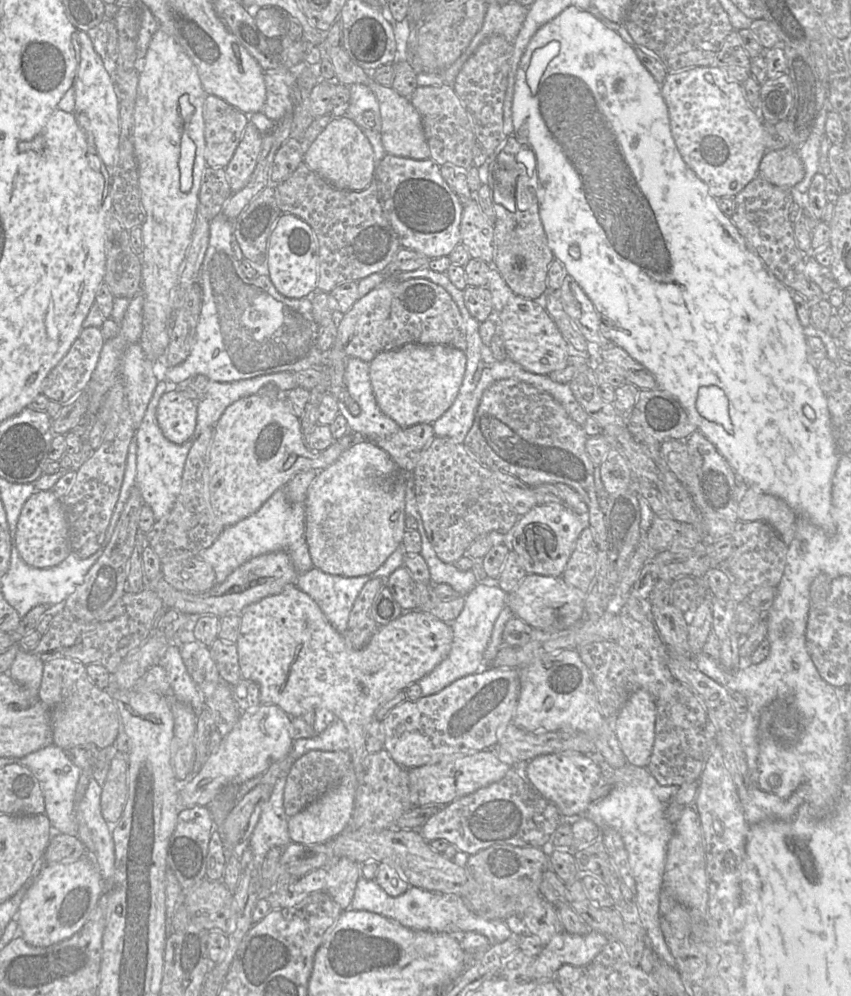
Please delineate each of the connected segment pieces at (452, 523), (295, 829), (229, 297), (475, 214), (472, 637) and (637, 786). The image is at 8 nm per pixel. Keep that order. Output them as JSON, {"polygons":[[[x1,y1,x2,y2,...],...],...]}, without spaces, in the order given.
{"polygons":[[[435,436,422,451,412,471,417,508,428,539,444,563,455,564,471,544,491,532,508,534,522,517,505,501,492,472,451,438]],[[350,766,340,783,307,805,303,810,288,818,288,833,290,841,300,844,318,844,332,840,342,833,352,816,357,779]],[[222,213,210,221,209,245,200,270,202,306,196,327,194,343,187,359,181,364,168,367,164,379,182,383,194,375,204,375,210,381,234,382,278,372,298,372,324,366,324,357,317,346,318,324,312,314,309,298,290,299,282,296,274,287,269,275,248,279,236,259,232,242,234,222]],[[474,196,463,207,460,235,461,244,472,259,480,259,492,265,495,254,494,224,483,215]],[[477,584,465,597,464,607,459,616,451,623,453,640,449,654,431,672,423,676,417,683,422,696,430,696,440,692,452,682,475,674,484,667,484,653,489,644,495,621,506,606,506,596,498,586]],[[597,752,585,754,594,759,601,769,602,778,612,784,609,794,593,801,585,815,599,829,614,828,622,837,628,854,628,861,636,885,636,903,642,925,645,928,647,945,656,957,669,966,675,967,660,927,659,887,663,882,667,846,673,835,674,825,665,817,665,809,670,799,679,789,678,786,661,786,644,767,626,763,621,768,611,767]]]}

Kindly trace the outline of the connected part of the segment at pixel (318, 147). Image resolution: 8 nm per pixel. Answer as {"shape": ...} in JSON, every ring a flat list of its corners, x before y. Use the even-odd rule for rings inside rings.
{"shape":[[347,117,332,119,303,155,303,163,333,187,362,191,374,180,373,149,361,129]]}

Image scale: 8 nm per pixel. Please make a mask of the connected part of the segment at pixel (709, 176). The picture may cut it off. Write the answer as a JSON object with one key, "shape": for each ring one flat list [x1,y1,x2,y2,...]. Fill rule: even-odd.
{"shape":[[698,66,668,73,661,84,661,94,668,110,668,119,672,137,676,147,686,165,708,186,709,193,716,199,734,198,757,175,762,157,767,152,765,146,764,123,757,110,752,109,744,95,741,83,731,80,725,72,717,66]]}

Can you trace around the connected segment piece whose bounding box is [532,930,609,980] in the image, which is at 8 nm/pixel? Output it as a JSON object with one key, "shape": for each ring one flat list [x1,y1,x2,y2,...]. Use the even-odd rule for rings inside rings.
{"shape":[[590,930,585,935,563,931,554,936,536,956,532,980,552,980,563,964,584,966,609,942,604,934]]}

